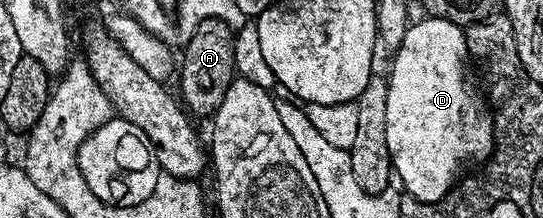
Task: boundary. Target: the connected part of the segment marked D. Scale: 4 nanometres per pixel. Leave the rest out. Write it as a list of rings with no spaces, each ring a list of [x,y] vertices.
[[[425,16],[423,20],[417,25],[416,22],[409,24],[402,43],[394,51],[396,62],[392,65],[392,74],[388,73],[386,77],[386,146],[389,148],[391,168],[404,184],[403,192],[420,201],[440,202],[451,194],[448,192],[451,191],[456,176],[467,165],[472,165],[475,161],[487,162],[492,156],[492,129],[488,129],[488,116],[492,110],[468,74],[470,58],[464,29],[437,17]]]

